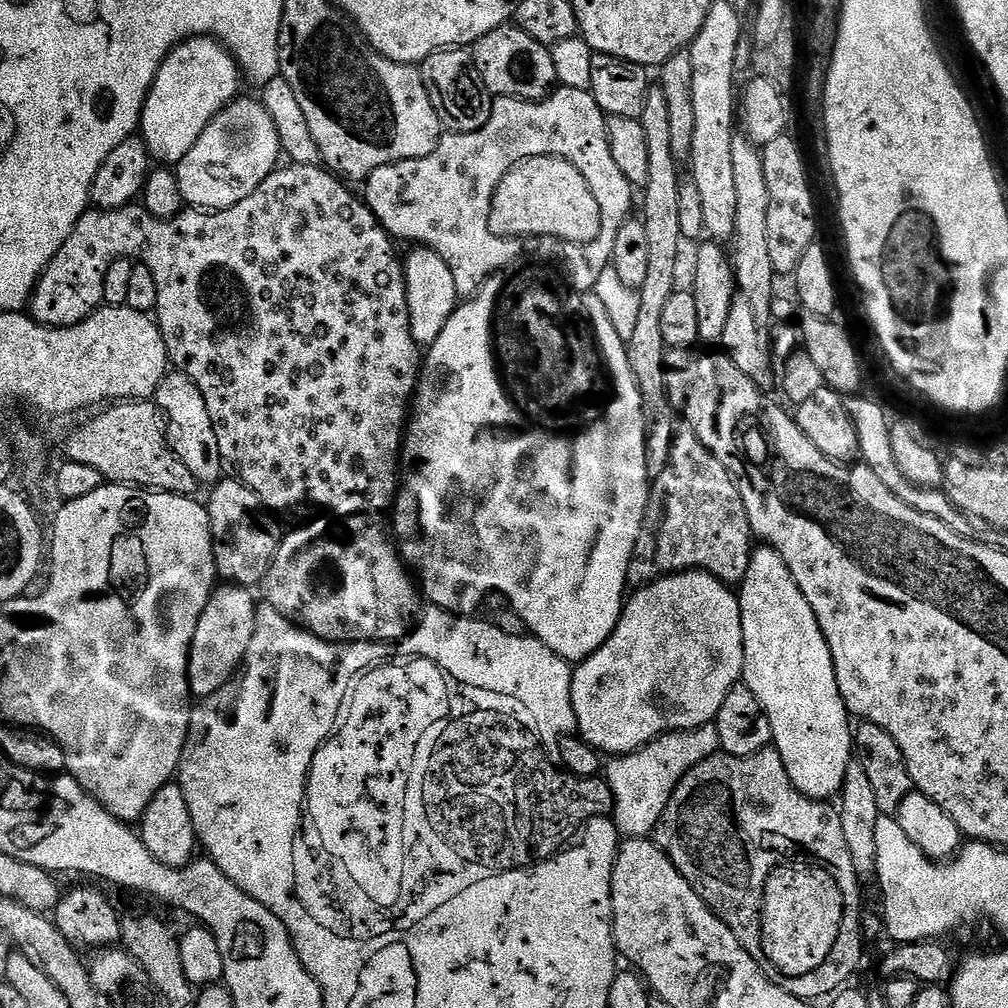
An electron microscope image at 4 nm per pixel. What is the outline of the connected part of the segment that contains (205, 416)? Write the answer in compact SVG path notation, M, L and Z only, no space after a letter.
M173 371L165 375L158 386L154 403L166 425L166 435L172 452L182 462L182 466L190 470L197 485L219 484L222 479L222 465L218 454L218 438L214 434L214 426L210 422L210 410L206 410L206 398L202 390L198 390L193 380L185 376L183 372Z

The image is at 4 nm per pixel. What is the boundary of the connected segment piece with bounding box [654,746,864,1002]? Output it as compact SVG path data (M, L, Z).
M769 746L749 756L730 756L719 751L698 762L678 782L656 827L654 843L668 855L670 862L674 862L678 874L682 874L682 878L694 886L698 898L702 898L708 909L732 931L734 938L742 942L746 954L761 965L765 963L760 941L761 893L769 874L783 865L789 859L787 856L801 856L801 861L824 868L837 883L844 899L841 932L822 966L801 977L777 975L776 984L799 1000L815 1002L823 996L828 998L839 992L859 970L864 960L864 938L860 934L862 877L854 870L854 858L850 858L850 846L846 846L846 838L842 834L842 818L831 803L811 800L809 796L801 794L794 782L790 782L790 774L786 774L786 766L775 747Z

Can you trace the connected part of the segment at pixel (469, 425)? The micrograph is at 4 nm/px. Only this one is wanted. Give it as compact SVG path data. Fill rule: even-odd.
M489 278L489 280L488 280L488 281L486 281L486 282L485 282L485 284L484 284L484 285L483 285L483 286L481 286L481 287L480 287L480 288L479 288L479 290L477 290L477 292L476 292L476 295L475 295L475 296L473 296L473 297L471 297L471 298L468 298L468 299L465 299L465 300L464 300L464 301L463 301L463 303L461 303L461 304L460 304L460 305L459 305L459 307L457 307L457 309L456 309L456 311L455 311L455 312L453 312L453 314L452 314L452 317L451 317L451 318L449 318L449 319L448 319L448 321L447 321L447 322L446 322L446 326L445 326L445 327L444 327L444 329L443 329L443 330L442 330L442 334L438 334L438 338L437 338L437 339L436 339L436 341L434 341L434 343L433 343L433 344L431 344L431 345L430 345L430 347L429 347L429 348L428 348L428 349L427 349L427 352L426 352L426 355L425 355L425 356L424 356L424 357L423 357L423 360L422 360L422 367L421 367L421 370L420 370L420 374L419 374L419 377L418 377L418 379L417 379L417 381L416 381L416 391L415 391L415 393L414 393L414 395L413 395L413 397L412 397L412 399L411 399L411 401L410 401L410 415L409 415L409 417L408 417L408 419L407 419L407 421L406 421L406 427L405 427L405 429L404 429L404 439L403 439L403 441L402 441L402 479L401 479L401 480L400 480L400 481L399 481L399 484L398 484L398 491L397 491L397 493L396 493L396 498L395 498L395 501L394 501L394 509L395 509L395 508L396 508L396 513L394 513L394 514L393 514L393 516L392 516L392 520L393 520L393 521L392 521L392 520L391 520L391 523L392 523L392 524L393 524L393 525L394 525L394 540L395 540L395 543L396 543L396 544L397 544L397 545L398 545L398 551L399 551L399 553L400 553L400 555L401 555L401 557L402 557L402 559L403 559L403 561L404 561L404 563L405 563L405 565L407 565L407 567L408 567L408 568L409 568L409 569L410 569L410 572L411 572L411 575L412 575L412 576L413 576L413 577L414 577L414 580L415 580L415 583L416 583L416 584L417 584L417 585L418 585L418 588L419 588L419 591L420 591L420 592L421 592L421 593L422 593L422 596L423 596L423 599L424 599L424 600L425 600L425 601L427 601L427 603L428 603L428 604L429 604L429 605L431 605L431 607L433 607L433 608L441 608L441 609L442 609L442 610L446 610L446 611L447 611L447 612L454 612L454 613L457 613L457 614L472 614L472 613L475 613L475 612L472 612L472 611L474 611L474 610L475 610L475 608L477 608L477 609L479 609L479 608L480 608L480 607L481 607L481 605L483 605L483 603L484 603L484 601L485 601L485 599L486 599L486 597L487 597L487 595L488 595L488 593L489 593L489 592L504 592L504 593L505 593L505 595L507 595L507 596L508 596L508 603L509 603L509 605L510 605L510 607L511 607L511 609L512 609L512 610L513 610L513 611L515 611L515 612L516 612L516 613L517 613L517 615L519 615L519 616L520 616L520 618L521 618L521 620L522 620L522 622L524 622L524 623L525 623L525 626L526 626L526 628L527 628L527 631L528 631L528 632L529 632L529 633L531 633L531 635L533 635L533 636L535 636L535 637L536 637L536 639L538 639L538 640L540 640L540 641L541 641L541 642L543 642L543 644L545 644L545 645L546 645L546 646L550 646L550 650L554 650L554 654L558 654L558 655L559 655L559 656L560 656L560 657L561 657L561 658L562 658L562 659L563 659L563 660L567 660L567 661L569 661L569 662L579 662L579 661L582 661L582 660L584 660L584 659L585 659L585 658L586 658L586 657L588 657L588 656L589 656L589 655L590 655L590 654L594 654L594 653L595 653L595 652L596 652L596 651L598 651L598 650L599 650L599 649L600 649L600 648L601 648L601 646L602 646L602 645L604 645L604 643L606 643L606 641L607 641L607 640L608 640L608 639L609 639L609 638L610 638L610 634L611 634L611 633L612 633L612 632L613 632L613 631L614 631L614 629L615 629L615 628L616 628L616 624L617 624L617 622L619 622L619 621L620 621L620 612L621 612L621 610L623 610L623 608L624 608L624 602L625 602L625 599L626 599L626 591L625 591L625 592L624 592L624 588L625 588L625 589L627 589L627 588L628 588L628 587L629 587L629 583L628 583L628 567L629 567L629 566L630 566L630 558L631 558L631 557L632 557L632 555L633 555L633 554L634 554L634 546L635 546L635 545L636 545L636 543L637 543L637 542L638 542L638 534L639 534L639 533L640 533L640 531L641 531L641 530L642 530L642 518L643 518L643 517L644 517L644 515L645 515L645 514L646 514L646 506L647 506L647 505L648 505L648 494L649 494L649 491L650 491L650 477L649 477L649 475L648 475L648 467L647 467L647 466L646 466L646 456L645 456L645 442L644 442L644 407L643 407L643 406L642 406L642 400L641 400L641 394L640 394L640 391L639 391L639 390L638 390L638 384L637 384L637 383L636 383L636 382L634 382L634 372L633 372L633 371L632 371L632 370L630 370L630 360L629 360L629 358L628 358L628 346L627 346L627 343L625 343L625 342L624 342L624 341L623 341L623 340L622 340L622 338L620 338L620 337L619 337L619 336L618 336L618 333L617 333L617 331L616 331L616 330L614 330L614 325L613 325L613 323L612 323L612 322L611 322L611 320L610 320L610 316L608 316L608 314L607 314L607 312L606 312L606 310L605 310L605 308L604 308L604 306L602 306L602 302L601 302L601 301L600 301L600 298L598 298L598 294L596 294L596 293L595 293L595 292L593 292L593 290L592 290L592 291L589 291L589 292L588 292L588 293L587 293L587 295L585 295L585 296L584 296L584 297L586 297L586 298L584 298L584 299L583 299L583 300L582 300L582 304L583 304L583 305L584 305L584 306L586 306L586 307L589 307L589 308L590 308L590 311L591 311L591 316L592 316L592 321L595 321L595 325L596 325L596 333L598 333L598 346L599 346L599 347L600 347L600 358L601 358L601 361L602 361L602 364L603 364L603 367L604 367L604 368L605 368L605 369L606 369L606 376L607 376L607 379L608 379L608 376L609 376L609 378L610 378L610 379L612 379L612 401L610 401L610 402L609 402L609 404L608 404L608 401L607 401L607 404L606 404L606 407L605 407L605 408L604 408L604 409L603 409L603 412L602 412L602 415L601 415L601 417L600 417L600 421L599 421L599 422L598 422L598 426L597 426L597 428L592 428L592 432L588 432L588 436L584 436L584 437L582 437L582 438L581 438L581 440L576 440L576 444L572 444L572 440L568 440L568 436L564 436L564 424L560 424L560 428L556 428L556 432L540 432L540 428L536 428L536 432L532 432L532 428L524 428L524 424L520 424L520 416L516 416L516 408L508 408L508 403L507 403L507 402L506 402L506 397L505 397L505 396L500 396L500 388L499 388L499 386L498 386L498 382L497 382L497 380L496 380L496 376L492 376L492 358L489 358L489 356L488 356L488 337L489 337L489 336L490 336L490 335L488 335L488 316L489 316L489 315L490 315L490 314L491 314L491 313L492 313L492 312L493 312L493 313L495 313L495 312L496 312L496 311L497 311L497 307L496 307L496 284L495 284L495 279L492 279L492 278Z

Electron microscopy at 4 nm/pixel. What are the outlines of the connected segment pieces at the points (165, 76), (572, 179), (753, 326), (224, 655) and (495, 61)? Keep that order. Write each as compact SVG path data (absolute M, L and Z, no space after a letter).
M206 36L189 38L177 44L162 62L148 97L144 102L144 113L140 116L139 135L144 138L144 147L149 157L164 166L175 165L194 146L197 136L206 130L206 126L221 112L230 101L237 99L236 92L242 85L242 73L223 44Z
M535 156L514 165L498 182L490 206L490 230L502 237L538 236L586 245L599 234L598 218L598 198L586 186L586 178L557 156Z
M737 138L732 143L730 150L734 161L734 187L738 194L738 210L734 214L734 234L730 241L730 259L732 261L732 273L736 276L736 291L732 294L732 305L726 318L724 327L723 351L732 359L734 366L746 374L758 387L765 390L771 389L774 384L774 357L770 347L770 324L768 328L768 307L772 304L772 279L777 275L774 270L774 262L770 262L770 249L766 243L766 206L768 195L766 194L766 176L762 166L762 152L757 145L747 138Z
M221 583L206 602L206 610L202 610L202 618L198 618L198 626L194 630L192 649L188 651L188 690L193 697L203 698L219 690L236 669L244 662L244 655L250 646L250 638L254 634L257 601L252 601L253 593L239 584Z
M505 26L494 29L476 41L471 53L478 74L493 97L544 100L557 87L551 47L542 42L534 42L530 34L518 27Z

